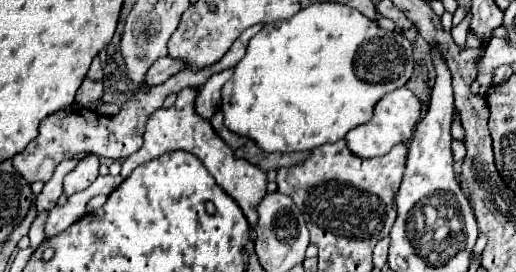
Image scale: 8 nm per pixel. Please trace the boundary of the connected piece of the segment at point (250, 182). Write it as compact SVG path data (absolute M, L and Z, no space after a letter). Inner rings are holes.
M184 88L178 92L178 100L172 108L164 110L156 110L156 114L152 114L152 118L146 124L146 132L144 132L144 146L134 152L132 156L128 156L122 164L122 178L128 178L132 174L132 170L144 162L150 162L166 152L174 152L174 150L184 150L194 154L206 168L208 172L214 176L216 184L236 200L236 204L242 208L250 228L254 228L258 224L258 204L260 200L266 196L266 174L258 168L252 166L246 160L238 160L234 158L234 152L226 146L226 142L212 130L210 122L200 118L194 110L194 98L196 98L198 90L196 88Z

